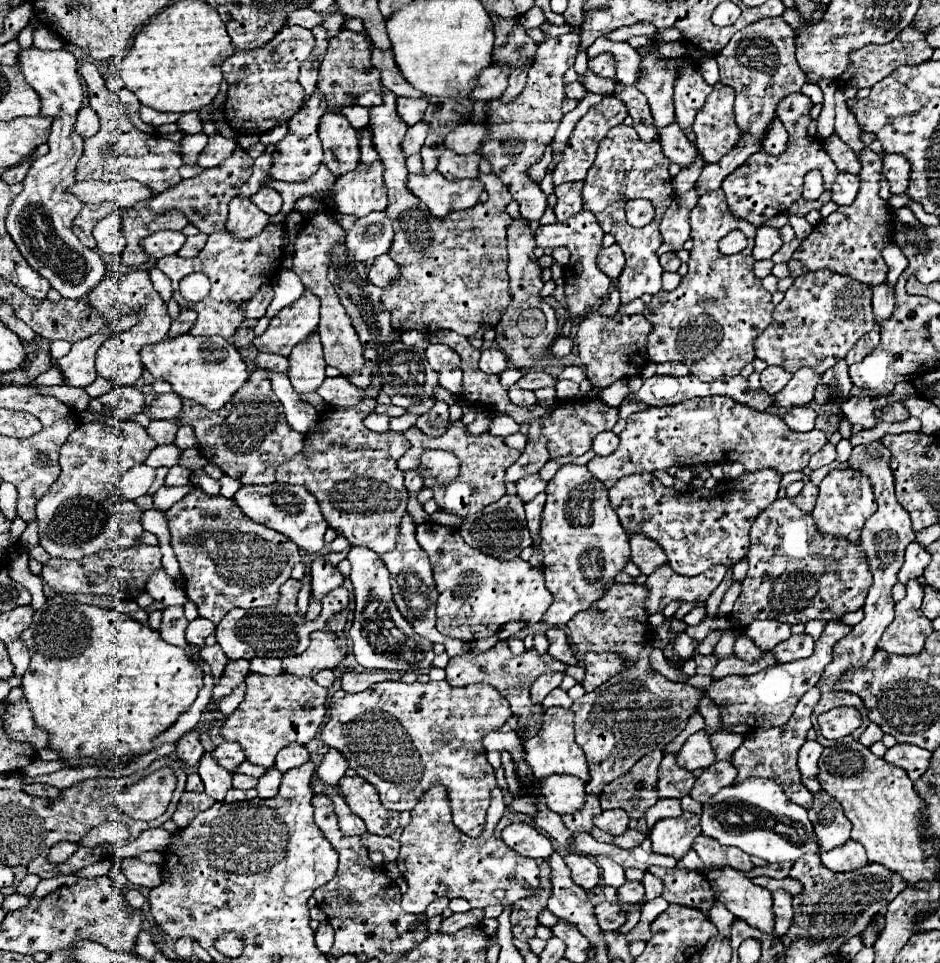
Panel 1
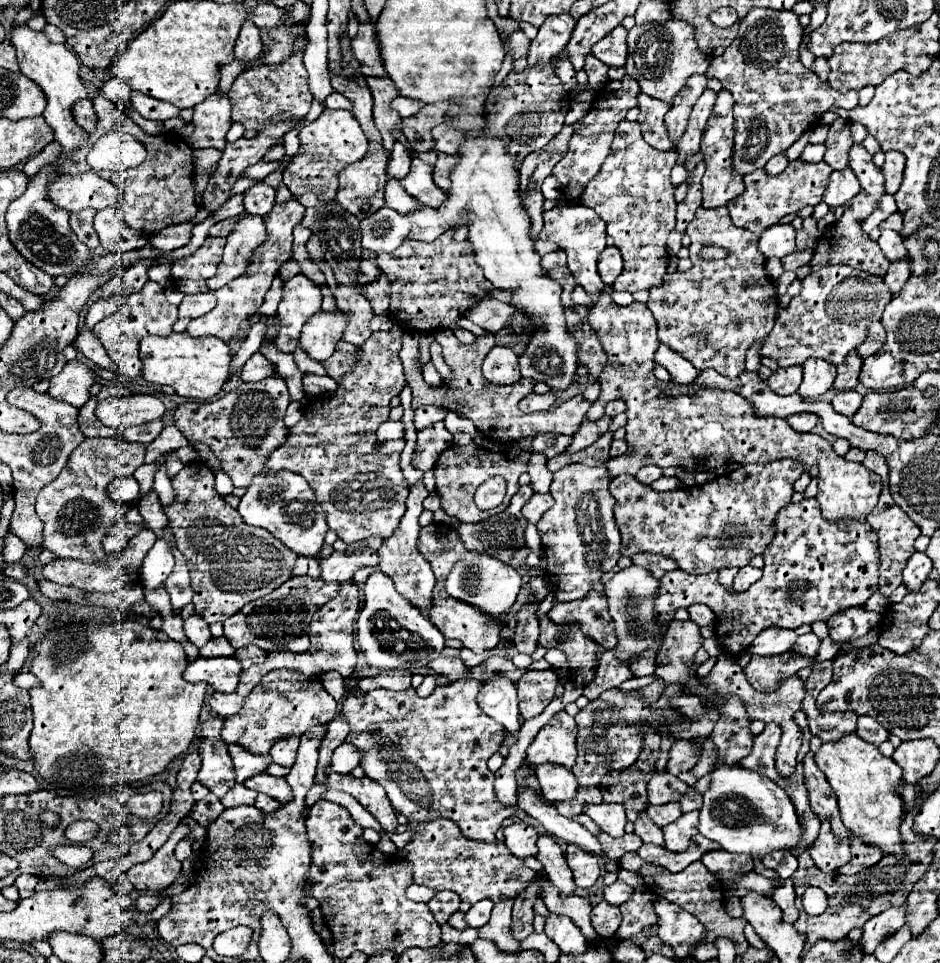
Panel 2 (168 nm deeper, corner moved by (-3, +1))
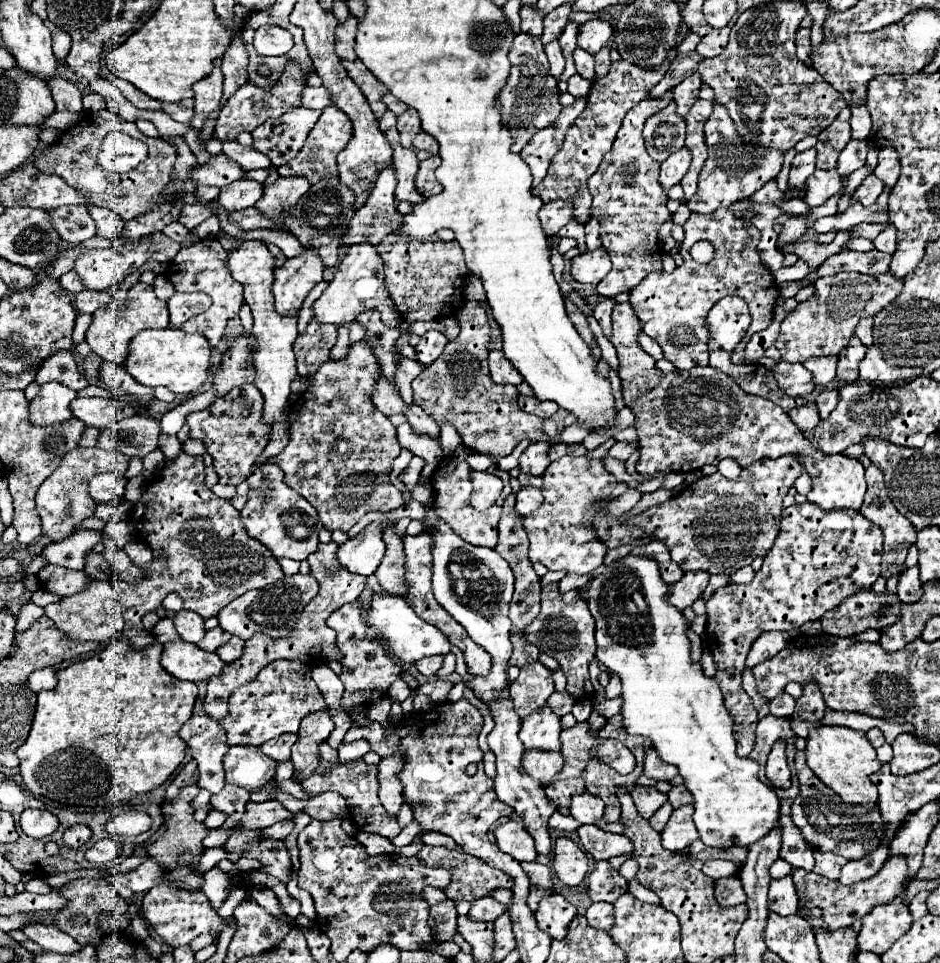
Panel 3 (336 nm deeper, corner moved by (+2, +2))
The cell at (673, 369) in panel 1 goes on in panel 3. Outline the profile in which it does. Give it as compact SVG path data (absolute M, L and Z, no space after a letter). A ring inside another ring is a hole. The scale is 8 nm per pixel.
M639 334L639 346L641 346L647 354L651 354L655 360L663 358L663 352L661 352L659 344L657 344L653 338L649 338L647 334Z

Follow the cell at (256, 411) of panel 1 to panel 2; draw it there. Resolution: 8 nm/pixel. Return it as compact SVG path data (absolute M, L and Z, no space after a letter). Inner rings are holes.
M266 377L256 383L242 383L238 389L226 393L212 403L182 403L176 407L174 423L188 441L206 443L220 459L222 469L232 477L234 487L248 487L252 479L266 473L268 455L284 445L288 429L284 425L284 413L288 409L290 395L282 377Z

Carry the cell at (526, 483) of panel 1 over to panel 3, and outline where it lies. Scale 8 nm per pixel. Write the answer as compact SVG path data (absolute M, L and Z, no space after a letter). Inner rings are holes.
M547 440L533 442L519 458L521 472L533 474L533 476L541 476L545 472L545 468L551 464L551 460L547 456L547 450L549 450L549 442Z

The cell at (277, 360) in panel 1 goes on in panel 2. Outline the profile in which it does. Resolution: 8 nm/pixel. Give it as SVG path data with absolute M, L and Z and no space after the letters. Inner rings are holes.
M254 353L246 365L242 367L242 379L244 381L260 381L264 377L270 377L276 371L276 365L272 361L268 361L264 355Z

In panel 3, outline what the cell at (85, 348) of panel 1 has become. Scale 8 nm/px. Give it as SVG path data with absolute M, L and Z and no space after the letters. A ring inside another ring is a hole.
M47 382L39 388L39 394L29 404L29 422L35 426L61 424L71 418L69 404L75 398L75 390L59 384Z

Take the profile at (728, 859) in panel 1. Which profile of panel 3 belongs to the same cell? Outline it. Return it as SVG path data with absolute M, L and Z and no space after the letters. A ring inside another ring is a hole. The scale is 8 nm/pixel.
M709 860L703 864L701 870L703 870L703 874L707 874L713 880L737 874L737 866L733 862L727 862L727 860Z

